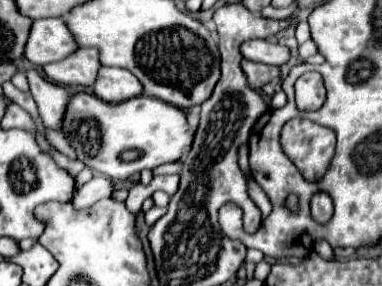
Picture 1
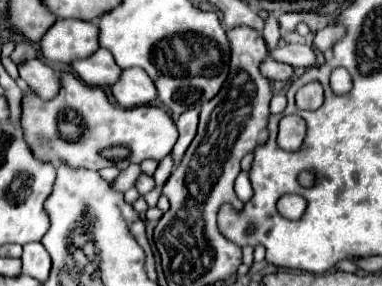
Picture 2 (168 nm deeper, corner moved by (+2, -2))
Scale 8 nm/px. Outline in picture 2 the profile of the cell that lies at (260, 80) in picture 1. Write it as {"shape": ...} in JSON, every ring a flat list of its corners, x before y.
{"shape":[[264,59,264,63,260,65,260,73,270,81,288,81,294,73,294,67,278,63,274,59]]}

